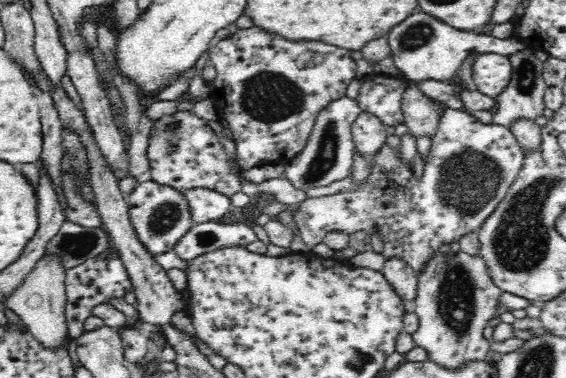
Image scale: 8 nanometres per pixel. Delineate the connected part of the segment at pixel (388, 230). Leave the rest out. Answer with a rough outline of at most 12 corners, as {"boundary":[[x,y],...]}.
{"boundary":[[445,107],[421,176],[385,141],[292,214],[309,250],[364,232],[419,280],[516,179],[508,127]]}

